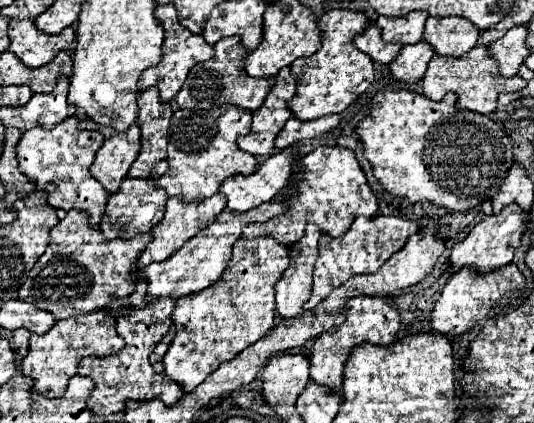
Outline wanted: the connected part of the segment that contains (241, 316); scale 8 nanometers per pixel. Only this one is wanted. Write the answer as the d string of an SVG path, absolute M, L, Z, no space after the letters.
M240 237L234 243L232 257L222 279L204 291L180 297L176 301L176 309L172 313L176 335L162 361L164 373L180 383L186 393L190 393L222 361L234 359L264 333L270 333L276 317L274 285L288 267L288 261L288 247L276 243L272 237Z

